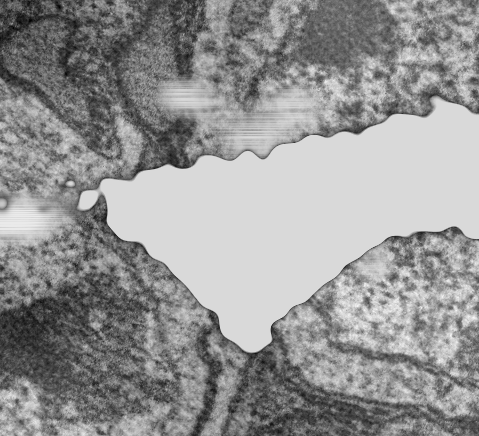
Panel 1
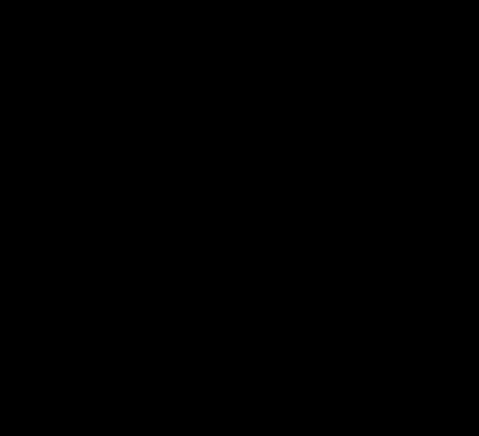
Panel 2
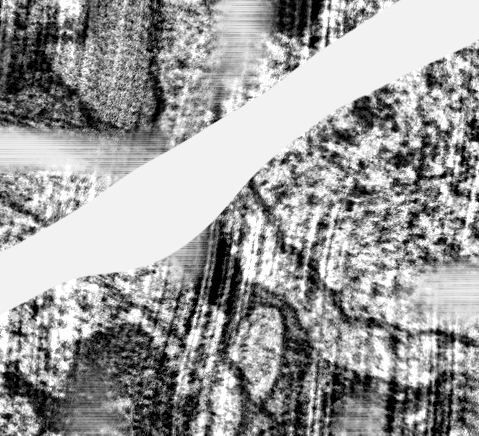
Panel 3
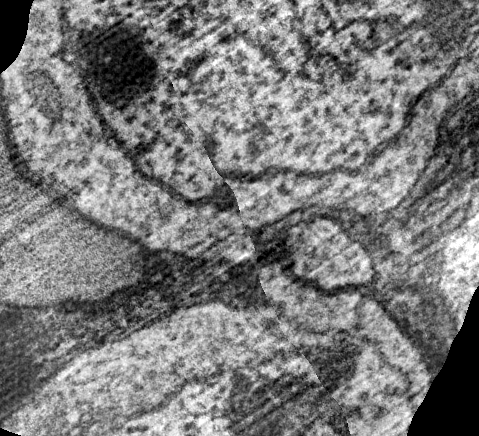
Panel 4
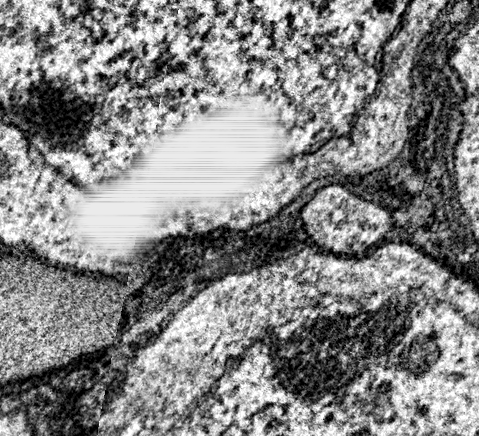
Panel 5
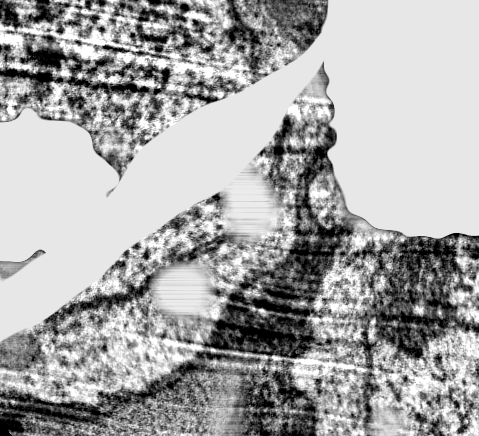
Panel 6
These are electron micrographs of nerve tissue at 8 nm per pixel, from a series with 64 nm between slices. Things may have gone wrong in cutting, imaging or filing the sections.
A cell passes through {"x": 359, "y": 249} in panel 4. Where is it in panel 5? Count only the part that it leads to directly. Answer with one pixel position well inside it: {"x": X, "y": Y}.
{"x": 340, "y": 221}

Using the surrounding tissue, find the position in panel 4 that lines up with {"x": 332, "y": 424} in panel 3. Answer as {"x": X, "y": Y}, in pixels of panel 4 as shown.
{"x": 445, "y": 243}

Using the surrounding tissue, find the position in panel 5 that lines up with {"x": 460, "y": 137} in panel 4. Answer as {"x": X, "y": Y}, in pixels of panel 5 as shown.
{"x": 442, "y": 67}

